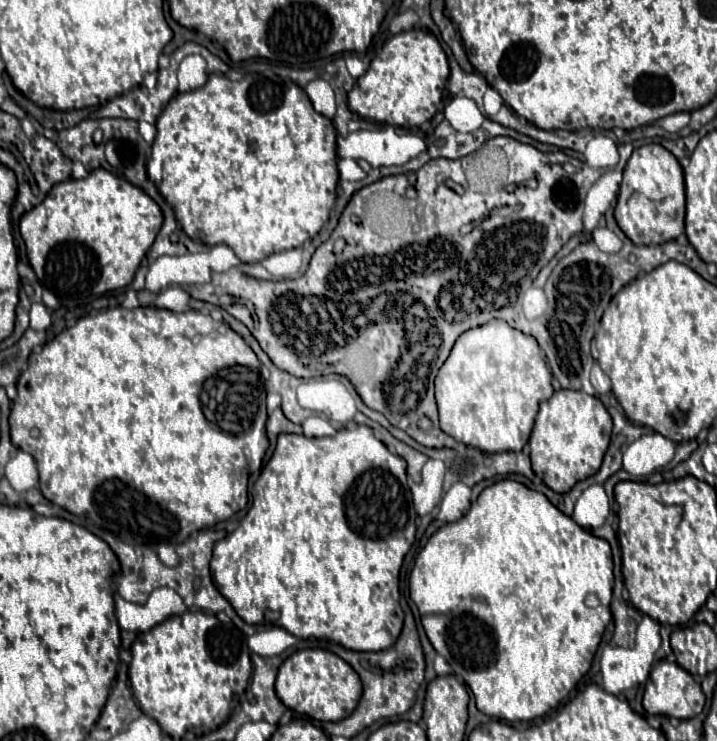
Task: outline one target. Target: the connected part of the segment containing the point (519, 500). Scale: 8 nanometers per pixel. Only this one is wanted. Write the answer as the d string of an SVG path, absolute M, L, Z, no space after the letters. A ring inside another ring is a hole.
M511 479L499 481L491 487L485 487L465 517L461 517L455 523L443 525L427 541L423 551L417 555L415 567L413 567L411 577L409 577L411 599L419 609L423 629L425 629L431 645L435 647L435 651L439 655L443 655L447 659L447 663L451 665L451 669L459 677L463 677L463 681L471 687L475 701L477 701L477 709L481 713L485 713L489 717L507 719L507 721L529 721L529 719L537 719L537 717L547 715L571 693L571 689L577 685L577 681L589 671L593 655L599 647L601 635L603 635L607 623L611 621L611 611L609 611L611 593L603 595L605 591L611 591L611 589L613 589L613 561L611 561L609 543L601 537L595 537L593 533L589 533L585 529L579 529L579 525L575 525L575 521L571 517L561 513L543 493L533 491L533 489L525 487L523 483L517 483ZM593 589L599 591L599 599L601 599L601 605L597 609L591 609L585 605L585 597Z

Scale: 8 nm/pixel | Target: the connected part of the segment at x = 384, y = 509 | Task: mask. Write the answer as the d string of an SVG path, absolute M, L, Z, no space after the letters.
M355 425L351 429L341 429L333 437L305 437L305 435L293 435L283 433L277 439L277 447L269 463L263 467L259 479L253 485L253 505L239 523L239 527L225 539L217 541L213 547L213 561L211 561L211 573L213 581L227 597L227 601L233 605L237 615L249 623L249 625L263 625L263 613L265 609L277 609L279 621L277 625L287 629L295 637L317 637L317 639L331 639L347 649L353 651L383 651L389 649L399 633L403 629L404 613L399 603L399 572L403 557L407 555L409 547L415 541L415 509L411 501L411 491L407 487L407 475L405 475L405 459L399 455L393 455L375 435L373 429L367 425Z

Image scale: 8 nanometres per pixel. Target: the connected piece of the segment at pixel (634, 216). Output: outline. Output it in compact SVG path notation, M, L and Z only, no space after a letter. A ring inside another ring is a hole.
M661 145L639 147L623 173L623 181L617 195L615 219L621 231L635 245L661 245L673 241L683 233L685 221L685 181L679 161Z

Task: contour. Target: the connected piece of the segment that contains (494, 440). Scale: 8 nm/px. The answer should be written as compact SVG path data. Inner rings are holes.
M493 319L483 327L465 331L457 339L449 359L443 363L435 379L435 397L437 397L437 407L439 407L441 429L447 435L451 435L455 441L473 445L485 453L521 451L529 441L539 405L547 401L551 395L553 395L551 371L541 357L541 349L537 341L509 327L501 319Z

